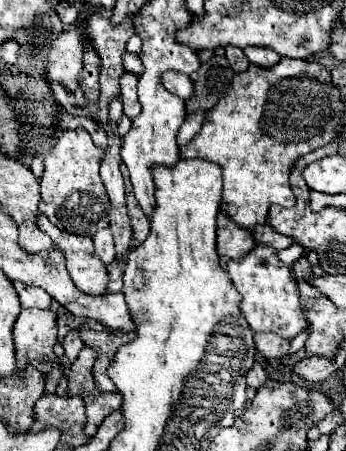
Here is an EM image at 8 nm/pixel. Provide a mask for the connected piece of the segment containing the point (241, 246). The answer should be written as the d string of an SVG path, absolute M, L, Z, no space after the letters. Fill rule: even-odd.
M219 213L217 217L217 253L221 257L241 261L251 249L255 241L247 229L237 227L227 215Z

